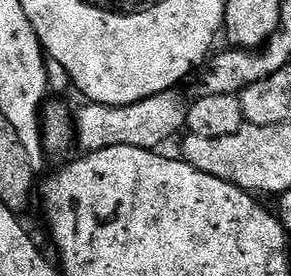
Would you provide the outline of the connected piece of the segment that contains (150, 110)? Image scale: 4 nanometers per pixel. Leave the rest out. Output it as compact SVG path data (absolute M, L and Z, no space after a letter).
M175 86L169 91L159 93L155 97L147 97L138 103L132 103L126 107L108 107L98 103L86 102L85 107L76 108L75 111L75 143L82 152L98 151L99 149L111 149L115 145L131 145L148 151L160 148L160 143L165 143L177 130L183 127L183 103L181 107L180 86Z

